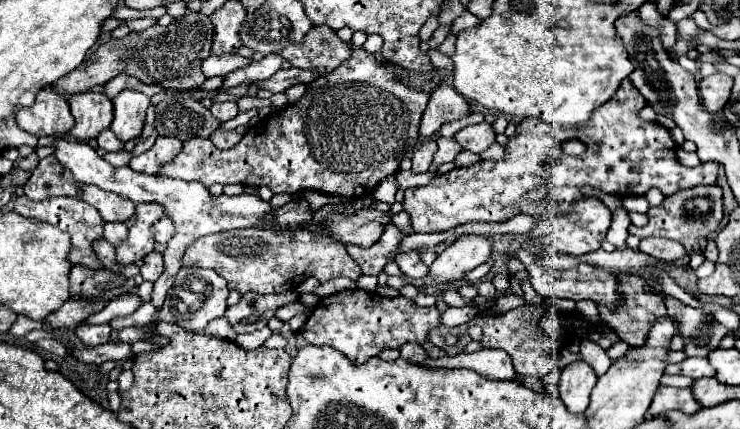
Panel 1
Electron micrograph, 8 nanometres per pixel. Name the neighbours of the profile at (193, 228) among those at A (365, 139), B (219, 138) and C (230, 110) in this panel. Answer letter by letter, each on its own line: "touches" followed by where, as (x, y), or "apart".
A: touches (183, 179)
B: apart
C: apart

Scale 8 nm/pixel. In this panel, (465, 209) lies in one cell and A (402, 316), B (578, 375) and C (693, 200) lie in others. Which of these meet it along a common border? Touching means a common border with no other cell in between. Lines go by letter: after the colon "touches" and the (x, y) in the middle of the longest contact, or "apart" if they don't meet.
A: apart
B: apart
C: touches (690, 188)

